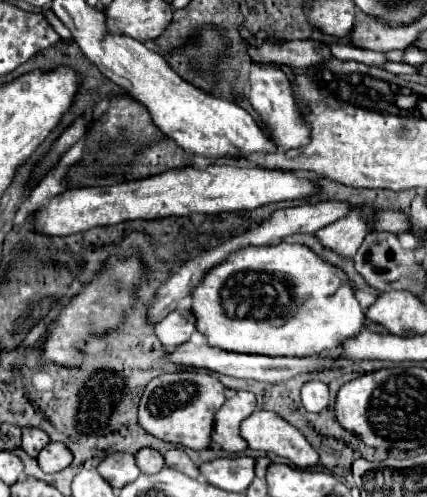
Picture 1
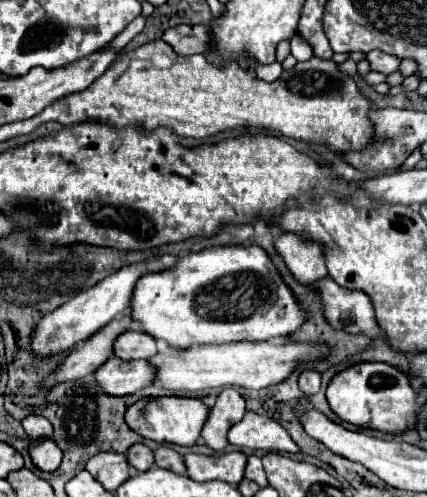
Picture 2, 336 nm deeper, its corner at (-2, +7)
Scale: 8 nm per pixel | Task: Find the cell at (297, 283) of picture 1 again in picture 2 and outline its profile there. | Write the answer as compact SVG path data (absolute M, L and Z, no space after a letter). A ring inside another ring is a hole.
M258 245L208 247L198 253L178 257L172 267L164 269L164 273L146 273L136 283L130 317L142 325L144 333L166 341L170 347L182 349L188 345L222 345L234 341L268 341L286 337L306 319L292 291L282 283L282 277L278 275L270 257Z

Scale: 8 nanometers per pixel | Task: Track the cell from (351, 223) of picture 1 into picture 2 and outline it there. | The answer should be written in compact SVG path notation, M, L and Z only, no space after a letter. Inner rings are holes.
M284 233L274 241L274 249L300 283L314 283L328 275L324 249L312 241L302 241L294 233Z

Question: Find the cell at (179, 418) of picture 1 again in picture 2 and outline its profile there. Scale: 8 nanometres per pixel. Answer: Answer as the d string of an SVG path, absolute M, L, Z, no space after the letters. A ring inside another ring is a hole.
M160 397L160 399L140 399L128 407L126 425L140 433L146 439L156 443L172 443L172 445L194 445L200 437L202 425L208 417L208 407L200 399L188 397Z

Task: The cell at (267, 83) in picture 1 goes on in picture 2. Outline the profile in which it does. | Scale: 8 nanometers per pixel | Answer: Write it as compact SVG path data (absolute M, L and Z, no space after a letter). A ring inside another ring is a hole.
M278 61L272 65L258 65L256 73L262 81L276 81L276 77L280 77L280 73L282 73L282 65Z

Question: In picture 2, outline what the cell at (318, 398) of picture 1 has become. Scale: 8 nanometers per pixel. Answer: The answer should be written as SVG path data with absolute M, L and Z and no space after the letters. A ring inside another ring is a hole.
M304 369L298 377L298 387L306 393L306 395L312 395L312 393L318 393L320 389L320 373L314 371L314 369Z

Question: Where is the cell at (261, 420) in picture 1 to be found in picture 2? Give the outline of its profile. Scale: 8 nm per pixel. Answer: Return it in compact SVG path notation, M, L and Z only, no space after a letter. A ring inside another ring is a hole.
M246 411L242 421L232 425L232 429L228 431L228 443L236 447L262 449L262 451L280 451L280 453L300 451L280 423L252 411Z

